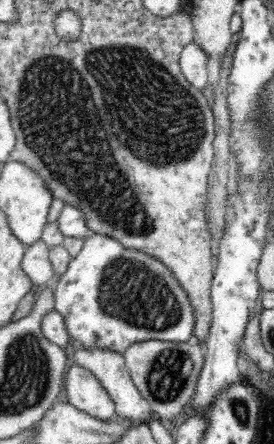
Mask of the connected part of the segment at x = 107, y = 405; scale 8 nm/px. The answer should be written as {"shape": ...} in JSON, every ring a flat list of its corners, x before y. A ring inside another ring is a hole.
{"shape":[[74,364,67,371,68,400,82,412,100,420,116,414,116,404,102,381,85,366]]}

